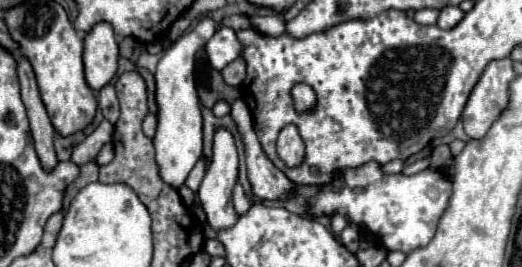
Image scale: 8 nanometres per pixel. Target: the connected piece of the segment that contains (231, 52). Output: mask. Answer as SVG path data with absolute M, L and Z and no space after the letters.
M221 27L205 45L205 53L209 59L209 65L217 71L221 71L229 61L235 61L241 53L241 43L237 41L237 35L229 27Z

